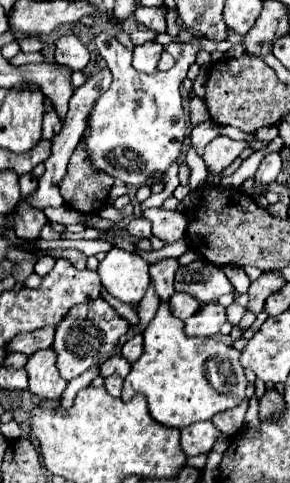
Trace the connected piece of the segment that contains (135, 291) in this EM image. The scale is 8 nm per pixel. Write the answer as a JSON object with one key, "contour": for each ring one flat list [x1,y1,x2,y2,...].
{"contour":[[112,247,106,253,106,259,98,265,98,273,104,289,132,307,142,301,150,283,148,263,140,255,118,247]]}

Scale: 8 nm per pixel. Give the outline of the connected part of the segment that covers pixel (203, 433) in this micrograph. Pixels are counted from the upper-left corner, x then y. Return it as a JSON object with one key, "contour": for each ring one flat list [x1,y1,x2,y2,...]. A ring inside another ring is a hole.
{"contour":[[200,421,200,423,192,423,182,431,182,449,188,457,192,455,200,455,200,453,208,453,216,439,220,437,220,429,212,423,212,421]]}

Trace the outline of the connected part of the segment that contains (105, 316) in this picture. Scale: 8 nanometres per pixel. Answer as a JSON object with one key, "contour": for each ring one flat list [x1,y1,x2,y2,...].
{"contour":[[98,297,96,301,74,305,66,313,66,317,56,325,56,335,54,335,54,343,52,343,52,349,58,355,60,375,66,381,72,381,74,377,82,375,90,367,108,361,114,355,114,349,116,349,120,337,124,337,128,333,128,327,130,327,128,321,122,319,104,297]]}

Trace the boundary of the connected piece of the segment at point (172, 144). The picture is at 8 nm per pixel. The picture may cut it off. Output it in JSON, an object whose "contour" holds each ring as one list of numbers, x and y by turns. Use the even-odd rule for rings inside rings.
{"contour":[[100,33,96,37,96,47,100,51,100,55,106,59,114,81,112,81,110,89,96,101,96,105,88,117,90,135,86,137,86,149,92,153,92,163,96,165,96,169,112,175,114,179,122,179,128,185,140,187,140,185,148,183,150,177,166,173,168,167,180,157,182,139,186,135,186,119,184,119,184,109,182,109,180,85,186,79,188,67,196,61,196,53,200,51,200,45,198,45,198,41,190,41,190,43,172,41,172,43,164,45,164,50,176,57,176,65,166,73,154,73,154,75,136,73,130,65,130,51,126,47,122,47,118,41,114,41,114,37,108,33]]}

